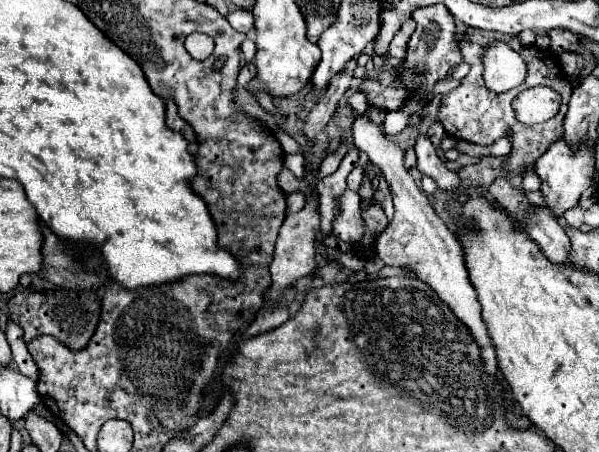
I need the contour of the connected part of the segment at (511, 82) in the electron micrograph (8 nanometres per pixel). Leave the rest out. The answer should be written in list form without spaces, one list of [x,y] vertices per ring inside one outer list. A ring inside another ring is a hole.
[[[495,42],[485,50],[485,84],[489,90],[505,92],[519,86],[525,80],[527,66],[523,58],[505,46],[505,42]]]

